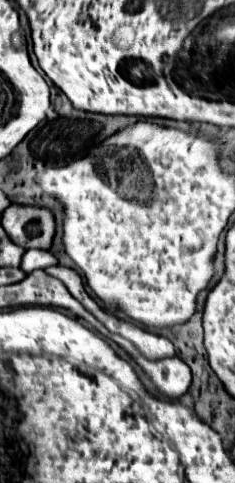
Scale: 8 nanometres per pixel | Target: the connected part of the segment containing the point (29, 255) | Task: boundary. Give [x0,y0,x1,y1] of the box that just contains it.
[19,250,57,274]

